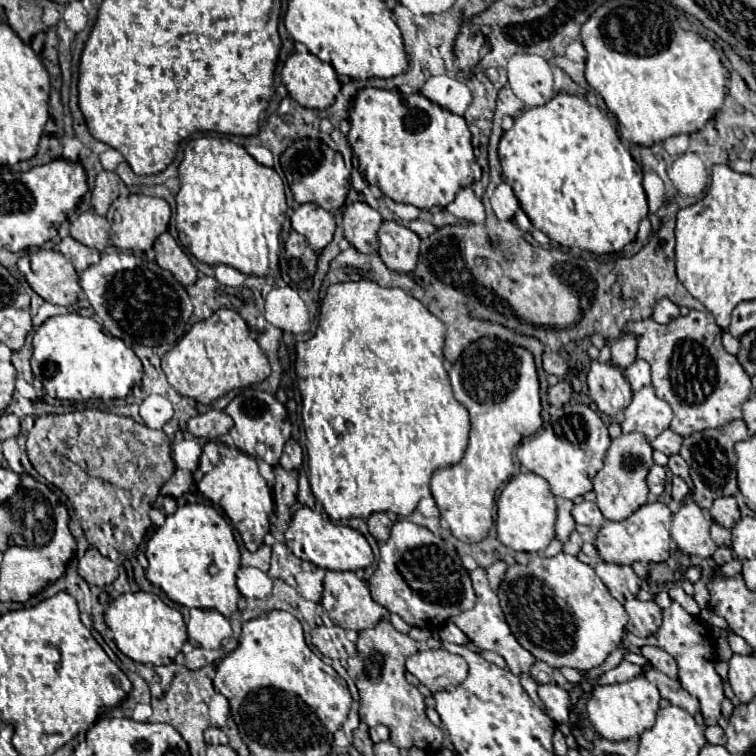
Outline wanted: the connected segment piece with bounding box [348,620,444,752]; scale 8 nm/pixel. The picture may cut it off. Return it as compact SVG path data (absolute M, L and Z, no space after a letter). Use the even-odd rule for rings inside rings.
M382 620L378 626L358 632L356 652L356 656L348 658L348 674L360 692L360 720L370 728L378 724L388 726L390 742L398 748L416 746L436 752L444 740L444 734L428 720L424 696L406 680L404 662L408 656L418 652L418 644L408 634L398 632L390 620Z

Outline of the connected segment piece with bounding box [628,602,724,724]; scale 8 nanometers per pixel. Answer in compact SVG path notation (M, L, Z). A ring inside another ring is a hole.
M672 602L668 608L664 608L662 616L664 616L662 626L658 628L656 634L652 634L648 638L628 638L628 642L638 648L644 644L652 644L652 646L660 646L662 650L666 650L678 662L678 678L680 678L682 686L700 700L704 722L716 724L720 718L720 704L724 700L724 690L722 690L722 680L714 666L716 657L711 632L700 622L700 618L688 614L678 602Z

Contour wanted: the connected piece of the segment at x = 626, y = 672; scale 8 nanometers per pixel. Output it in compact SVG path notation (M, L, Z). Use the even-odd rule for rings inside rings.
M622 660L616 668L604 672L604 674L594 682L594 686L606 686L606 684L616 684L616 682L628 682L628 680L640 676L642 672L644 672L644 670L642 670L640 666Z

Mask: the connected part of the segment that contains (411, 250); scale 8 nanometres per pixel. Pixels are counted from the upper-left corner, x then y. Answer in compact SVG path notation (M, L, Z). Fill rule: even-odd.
M386 220L380 226L378 240L380 240L378 254L390 270L406 274L416 268L420 238L410 228L394 220Z

